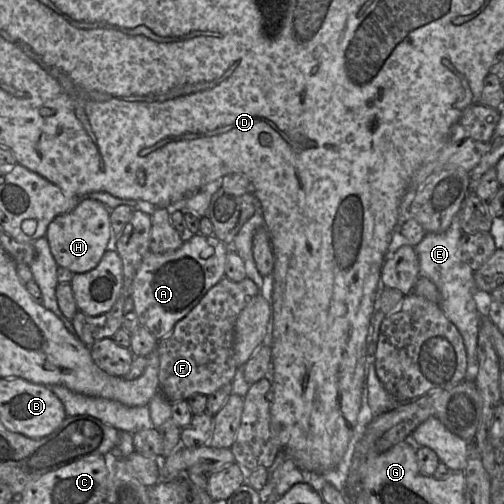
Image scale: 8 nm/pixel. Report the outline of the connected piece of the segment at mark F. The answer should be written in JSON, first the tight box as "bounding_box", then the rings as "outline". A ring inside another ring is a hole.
{"bounding_box":[157,277,260,402],"outline":[[[223,277],[199,301],[199,303],[181,320],[172,331],[159,340],[157,351],[160,360],[159,392],[170,402],[187,400],[194,394],[206,396],[214,393],[222,386],[232,383],[238,370],[234,353],[234,331],[237,318],[246,305],[260,292],[257,284],[246,277],[240,282],[234,282]]]}

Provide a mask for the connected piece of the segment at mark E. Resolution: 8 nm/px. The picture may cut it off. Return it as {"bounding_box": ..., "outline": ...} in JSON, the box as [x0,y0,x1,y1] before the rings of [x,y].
{"bounding_box":[414,213,488,381],"outline":[[[459,213],[453,218],[449,228],[442,233],[427,233],[422,241],[414,246],[420,265],[420,276],[432,281],[438,288],[442,300],[439,307],[445,316],[459,330],[467,353],[467,370],[464,381],[475,381],[479,371],[478,334],[483,317],[488,317],[487,294],[481,292],[474,279],[474,271],[463,261],[460,251],[462,229]]]}

